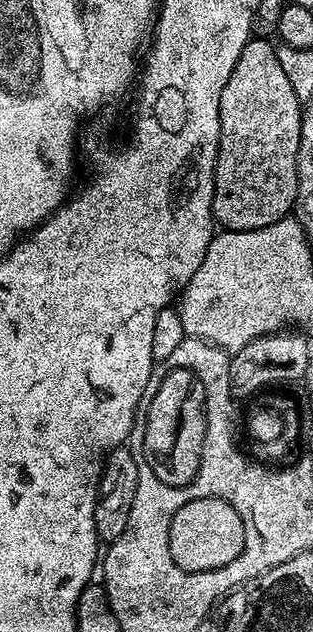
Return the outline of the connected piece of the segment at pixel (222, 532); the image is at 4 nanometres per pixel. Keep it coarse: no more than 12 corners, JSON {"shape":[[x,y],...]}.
{"shape":[[223,499],[171,519],[171,559],[194,573],[243,551],[243,519]]}

